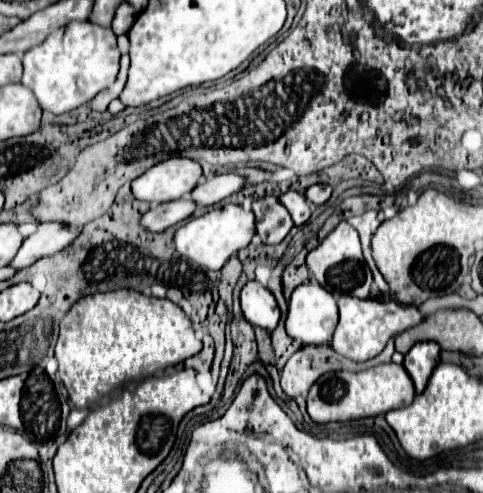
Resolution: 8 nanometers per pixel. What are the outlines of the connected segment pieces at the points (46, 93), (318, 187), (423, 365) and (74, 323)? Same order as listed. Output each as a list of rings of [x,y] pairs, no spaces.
[[[76,20],[54,30],[42,44],[30,48],[22,60],[22,84],[32,88],[42,110],[64,114],[90,102],[98,92],[114,84],[120,68],[120,50],[112,28],[104,28],[88,20]]]
[[[314,184],[306,190],[306,198],[312,202],[312,204],[324,204],[332,194],[332,188],[326,186],[326,184]]]
[[[418,342],[412,350],[404,356],[404,368],[408,370],[410,378],[414,380],[416,394],[424,392],[428,378],[440,362],[440,346],[436,342]]]
[[[115,290],[80,298],[72,310],[60,322],[60,338],[56,342],[58,374],[70,394],[76,408],[88,408],[92,402],[100,400],[108,390],[120,386],[126,380],[138,380],[152,376],[156,370],[174,366],[202,350],[202,342],[196,340],[192,322],[180,306],[170,300],[160,300],[154,296],[144,296],[136,290]]]

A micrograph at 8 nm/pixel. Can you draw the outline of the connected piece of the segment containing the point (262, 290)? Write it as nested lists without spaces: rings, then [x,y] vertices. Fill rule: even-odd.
[[[258,280],[246,282],[246,286],[240,292],[240,302],[242,302],[244,316],[252,326],[262,326],[268,332],[272,332],[276,328],[276,324],[280,320],[280,310],[278,310],[276,298]]]

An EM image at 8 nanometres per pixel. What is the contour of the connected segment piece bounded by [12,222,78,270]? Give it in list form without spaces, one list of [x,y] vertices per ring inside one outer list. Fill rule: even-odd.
[[[44,222],[38,226],[38,230],[24,240],[22,250],[16,254],[12,266],[28,268],[36,260],[44,256],[54,256],[56,252],[64,250],[78,238],[78,232],[70,230],[64,222]]]

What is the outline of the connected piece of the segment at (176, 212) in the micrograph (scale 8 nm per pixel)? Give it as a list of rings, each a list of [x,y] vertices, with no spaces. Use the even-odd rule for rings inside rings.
[[[178,198],[162,204],[152,204],[148,214],[142,218],[142,226],[148,230],[166,230],[188,216],[196,210],[196,202],[192,198]]]

